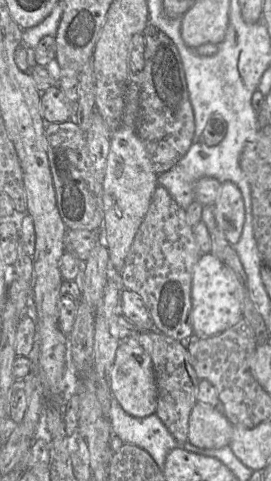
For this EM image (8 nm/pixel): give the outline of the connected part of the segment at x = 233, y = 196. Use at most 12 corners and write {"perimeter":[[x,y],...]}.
{"perimeter":[[221,183],[213,211],[229,244],[241,237],[243,197],[234,183]]}

